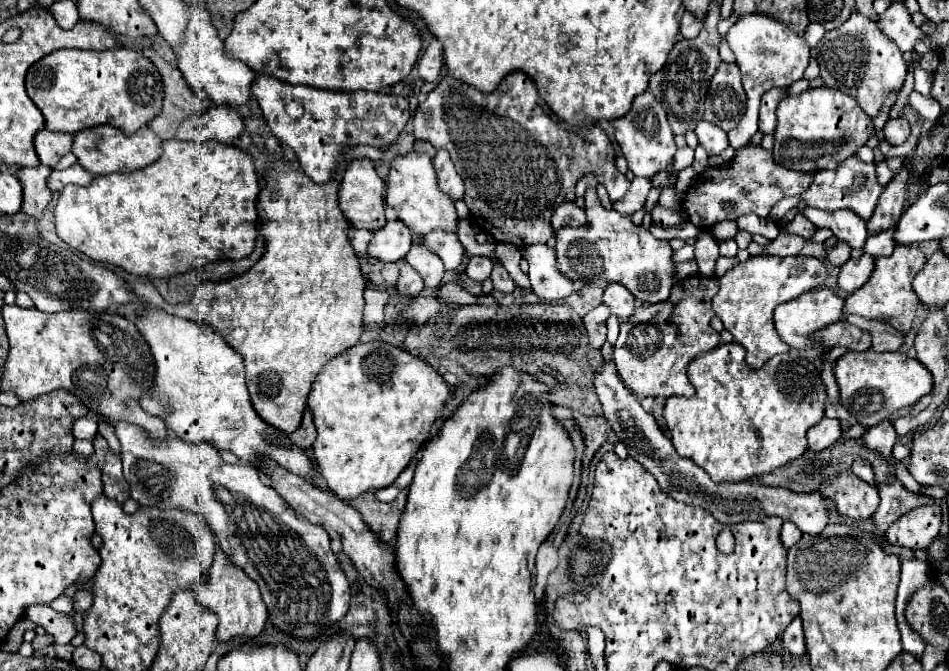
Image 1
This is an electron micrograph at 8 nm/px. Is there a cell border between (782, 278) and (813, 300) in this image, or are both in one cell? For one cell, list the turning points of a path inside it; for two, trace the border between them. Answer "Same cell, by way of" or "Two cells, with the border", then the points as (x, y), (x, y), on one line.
Two cells, with the border (789, 350), (788, 345), (784, 343), (784, 340), (776, 331), (773, 318), (774, 311), (781, 304), (823, 286)

